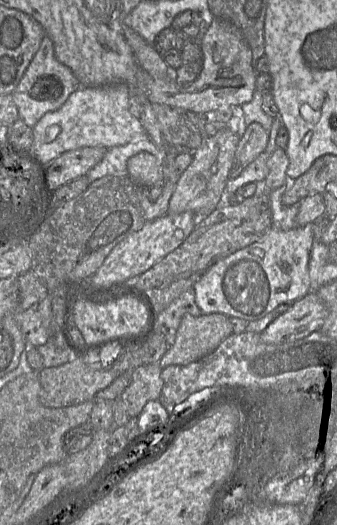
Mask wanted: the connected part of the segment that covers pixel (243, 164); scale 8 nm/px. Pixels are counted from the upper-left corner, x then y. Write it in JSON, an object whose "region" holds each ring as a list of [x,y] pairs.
{"region":[[[251,123],[240,131],[230,178],[238,176],[252,161],[265,151],[269,132],[259,123]]]}

